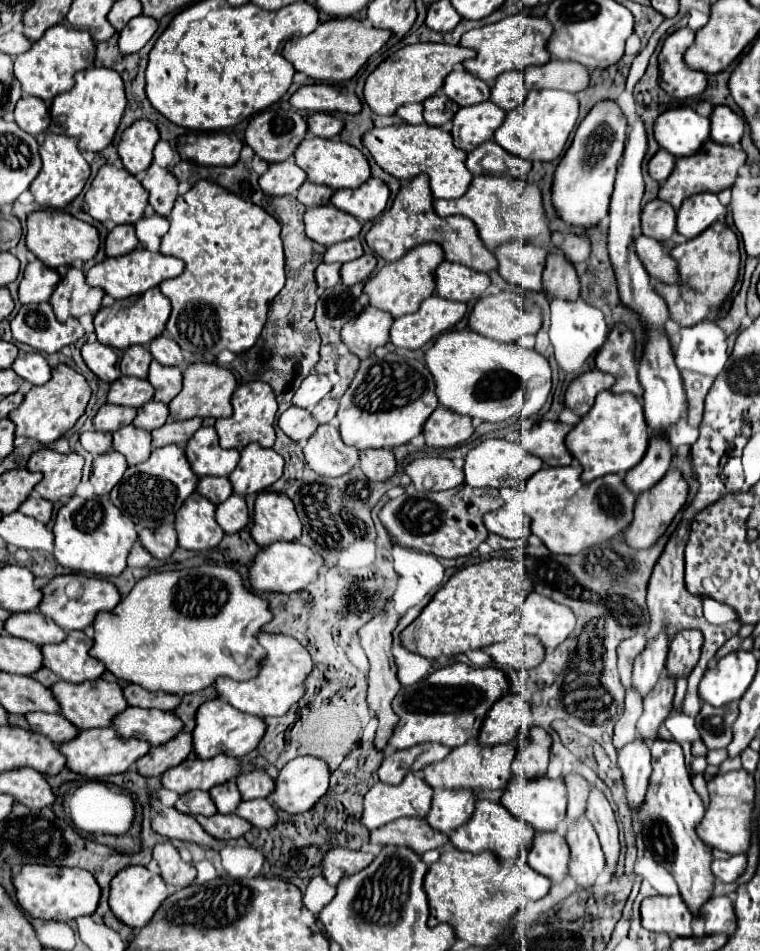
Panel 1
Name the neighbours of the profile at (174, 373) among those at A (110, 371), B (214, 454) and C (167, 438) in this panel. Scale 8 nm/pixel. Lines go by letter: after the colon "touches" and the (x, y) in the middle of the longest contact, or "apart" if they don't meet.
A: apart
B: apart
C: apart

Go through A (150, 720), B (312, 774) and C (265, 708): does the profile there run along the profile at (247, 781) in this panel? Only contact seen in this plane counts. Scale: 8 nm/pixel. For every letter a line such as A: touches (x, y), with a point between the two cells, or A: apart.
A: apart
B: touches (272, 789)
C: apart

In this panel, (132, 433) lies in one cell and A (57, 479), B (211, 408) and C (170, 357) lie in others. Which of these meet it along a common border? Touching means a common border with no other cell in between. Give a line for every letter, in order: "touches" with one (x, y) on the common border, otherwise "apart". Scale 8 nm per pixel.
A: apart
B: apart
C: apart

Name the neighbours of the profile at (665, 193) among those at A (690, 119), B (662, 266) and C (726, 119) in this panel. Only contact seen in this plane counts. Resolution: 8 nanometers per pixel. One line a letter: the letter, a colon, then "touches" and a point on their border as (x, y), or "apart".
A: touches (695, 152)
B: apart
C: touches (723, 144)

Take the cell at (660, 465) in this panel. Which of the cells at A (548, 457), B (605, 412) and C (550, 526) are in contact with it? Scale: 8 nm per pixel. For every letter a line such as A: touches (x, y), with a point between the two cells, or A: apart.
A: apart
B: touches (641, 458)
C: touches (628, 488)

